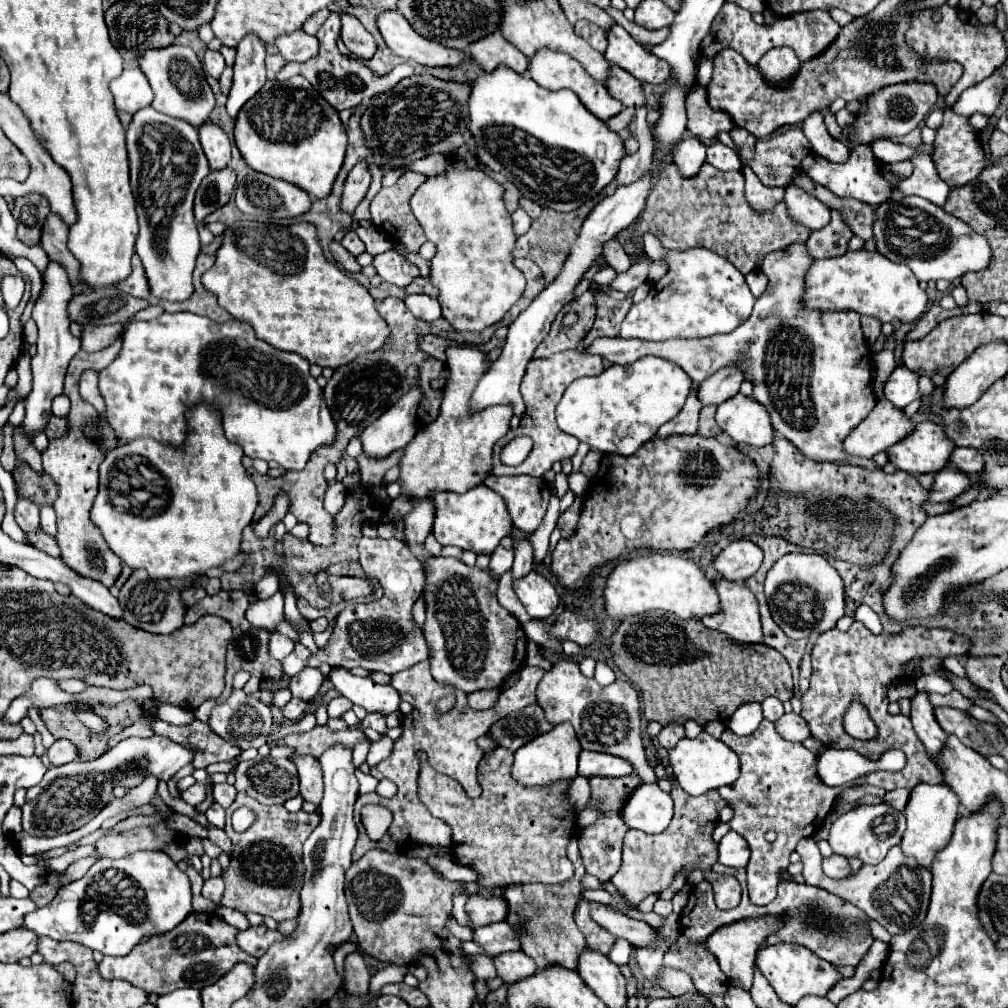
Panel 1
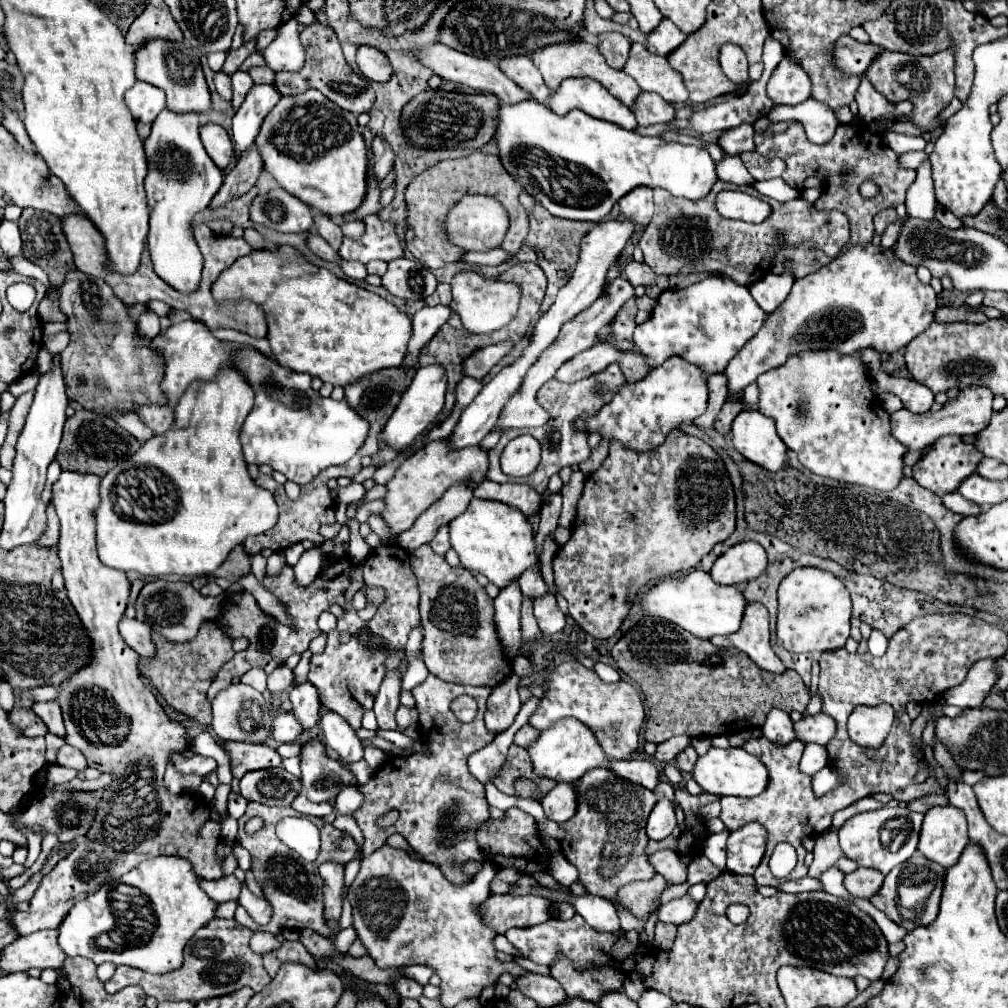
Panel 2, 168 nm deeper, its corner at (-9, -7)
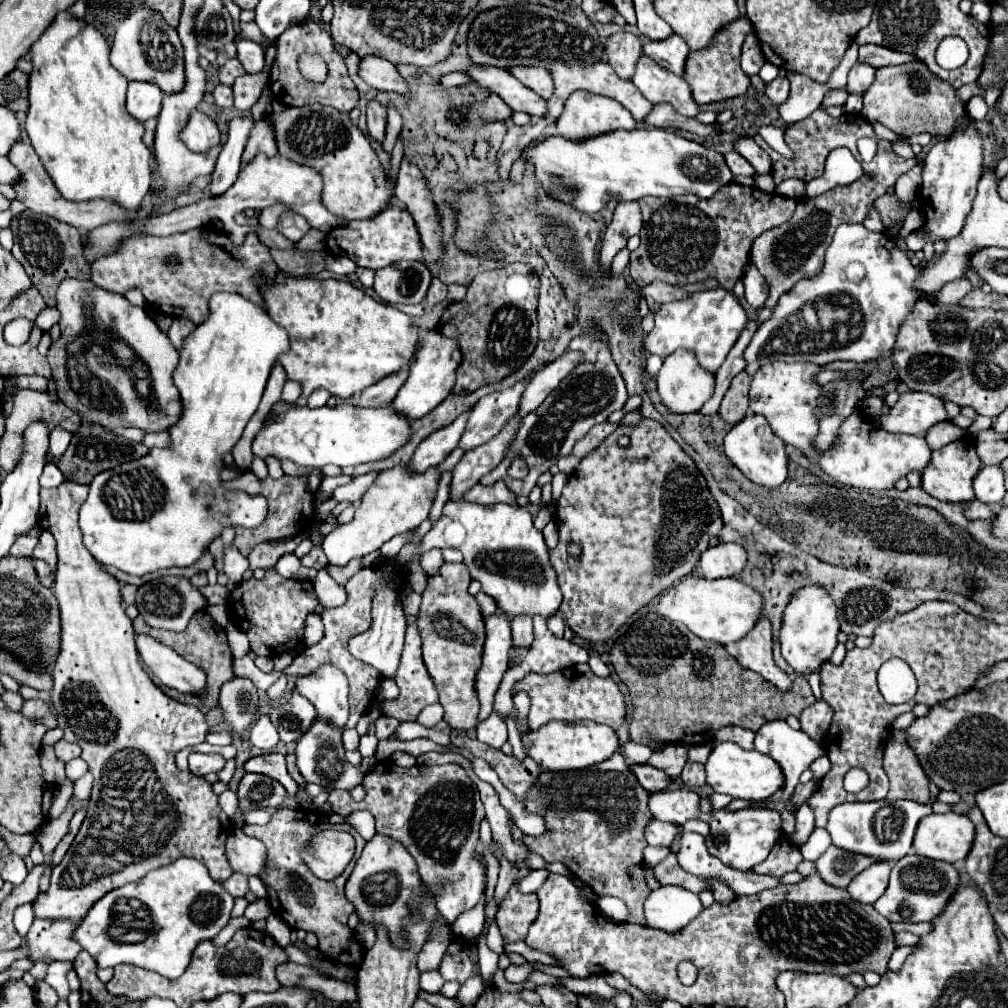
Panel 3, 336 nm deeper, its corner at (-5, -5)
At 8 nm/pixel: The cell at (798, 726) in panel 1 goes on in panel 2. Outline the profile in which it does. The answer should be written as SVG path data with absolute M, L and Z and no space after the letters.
M826 714L804 716L802 720L794 722L794 732L796 732L796 738L802 740L804 744L808 744L808 742L828 744L828 740L836 732L836 720Z

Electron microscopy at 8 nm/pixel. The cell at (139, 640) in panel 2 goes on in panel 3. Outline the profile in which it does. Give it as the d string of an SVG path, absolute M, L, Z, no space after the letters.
M144 634L136 636L136 648L144 664L152 670L152 674L158 676L160 682L166 684L168 688L192 696L206 694L206 672L184 660L172 648Z

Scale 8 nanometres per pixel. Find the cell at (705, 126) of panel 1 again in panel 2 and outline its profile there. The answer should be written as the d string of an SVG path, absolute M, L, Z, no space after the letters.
M740 124L738 128L728 128L720 134L718 146L726 154L740 154L754 150L754 126L752 124Z

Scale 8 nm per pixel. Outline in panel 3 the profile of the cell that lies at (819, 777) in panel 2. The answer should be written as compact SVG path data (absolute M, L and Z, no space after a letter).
M802 804L800 810L796 812L796 824L794 824L794 834L790 836L790 844L796 848L804 846L812 830L814 830L814 814L808 808L808 804Z

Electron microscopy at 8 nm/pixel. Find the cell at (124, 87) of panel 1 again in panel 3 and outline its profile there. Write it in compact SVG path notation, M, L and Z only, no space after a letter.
M128 82L126 108L138 122L146 122L160 114L162 96L162 90L150 82Z

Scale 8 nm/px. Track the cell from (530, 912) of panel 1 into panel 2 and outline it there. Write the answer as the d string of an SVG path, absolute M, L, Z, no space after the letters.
M560 956L550 966L550 974L562 984L562 988L568 996L578 996L578 998L584 998L590 1002L598 1002L604 992L620 990L622 982L624 982L624 972L618 972L614 968L610 970L606 966L584 968L582 972L578 972L574 968L574 964L570 964L570 960L566 960L566 956L564 958Z

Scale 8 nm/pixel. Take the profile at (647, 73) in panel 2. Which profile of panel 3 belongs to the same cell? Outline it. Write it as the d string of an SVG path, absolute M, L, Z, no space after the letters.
M648 56L640 58L632 82L652 104L668 102L676 112L688 118L694 118L700 112L700 106L694 102L688 82L670 70L664 70Z

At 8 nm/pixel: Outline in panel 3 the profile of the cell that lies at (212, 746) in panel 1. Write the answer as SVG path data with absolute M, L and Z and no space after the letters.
M264 754L264 756L256 756L256 758L250 758L246 762L246 772L256 772L256 774L266 774L274 780L278 780L288 796L296 796L298 792L298 784L292 780L292 776L288 774L286 770L286 760L282 754Z

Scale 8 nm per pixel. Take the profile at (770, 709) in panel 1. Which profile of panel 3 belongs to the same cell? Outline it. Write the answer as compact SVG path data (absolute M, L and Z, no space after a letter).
M774 720L774 722L764 724L764 726L756 732L756 738L754 738L754 750L758 750L760 754L766 754L766 756L774 758L774 760L782 766L782 770L784 770L784 774L786 774L786 786L784 786L782 798L780 798L780 800L767 799L757 802L744 799L733 799L727 808L732 811L755 808L757 804L761 804L762 808L778 810L778 814L782 816L782 828L784 828L784 834L790 836L790 834L794 832L794 814L792 814L790 810L786 810L786 804L788 804L788 800L790 800L790 796L792 796L792 792L794 792L794 788L796 788L796 784L798 784L800 774L802 774L806 768L810 768L810 764L812 764L816 758L824 756L824 754L826 754L826 748L824 748L820 742L814 742L814 740L812 740L810 736L806 736L802 730L794 730L794 728L790 728L784 720Z

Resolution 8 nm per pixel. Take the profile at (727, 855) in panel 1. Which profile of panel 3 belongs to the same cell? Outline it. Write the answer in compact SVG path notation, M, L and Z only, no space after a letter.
M720 808L714 812L708 826L710 834L706 836L706 846L710 848L710 854L736 870L752 870L752 866L764 862L764 858L774 848L774 842L778 842L782 836L780 814L764 808L748 808L736 812Z

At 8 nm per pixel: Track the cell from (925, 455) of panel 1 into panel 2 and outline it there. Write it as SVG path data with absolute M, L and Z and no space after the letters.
M942 436L938 438L930 450L912 466L912 472L914 472L914 480L922 486L922 488L928 488L932 490L934 494L938 496L944 496L948 492L954 492L962 480L966 480L970 474L976 472L976 466L978 462L982 460L984 456L972 446L972 444L964 444L958 436Z

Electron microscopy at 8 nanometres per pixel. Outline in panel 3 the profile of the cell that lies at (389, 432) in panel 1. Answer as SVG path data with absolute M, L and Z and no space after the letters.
M430 330L426 334L426 338L422 338L422 342L420 342L416 358L410 364L410 374L408 374L406 382L402 384L398 396L394 398L392 406L398 412L406 414L410 420L422 418L450 394L450 390L456 384L456 368L460 366L460 362L462 362L460 344L456 340L444 338L438 330Z

